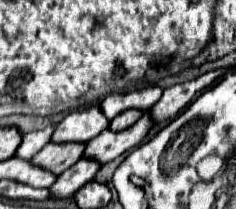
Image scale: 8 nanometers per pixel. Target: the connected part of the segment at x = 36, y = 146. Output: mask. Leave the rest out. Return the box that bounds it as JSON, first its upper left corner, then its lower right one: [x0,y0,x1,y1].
[17,126,55,160]

